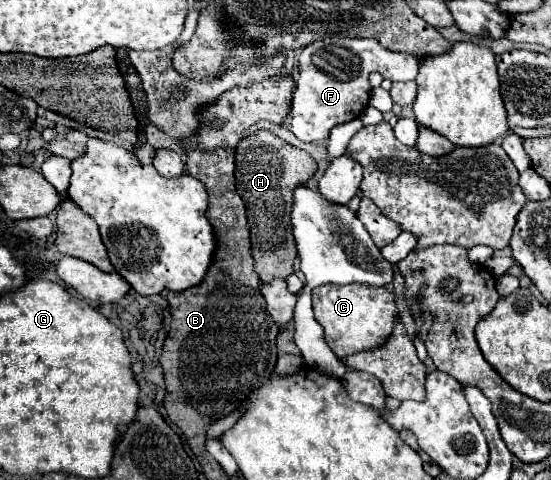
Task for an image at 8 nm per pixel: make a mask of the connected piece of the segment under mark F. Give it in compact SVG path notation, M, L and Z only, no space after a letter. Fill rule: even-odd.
M329 37L311 43L299 55L299 79L291 107L291 133L309 143L325 141L335 125L361 117L369 105L371 71L379 71L391 81L411 81L417 77L419 67L421 59L413 59L413 55L399 55L397 51L389 53L389 49L381 47L375 39Z

